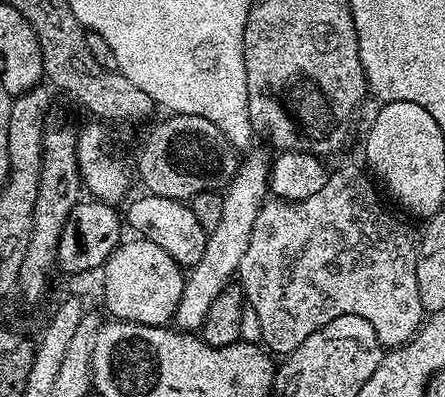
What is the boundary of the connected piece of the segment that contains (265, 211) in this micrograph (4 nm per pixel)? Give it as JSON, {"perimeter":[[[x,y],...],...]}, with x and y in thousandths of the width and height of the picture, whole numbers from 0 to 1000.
{"perimeter":[[[800,418],[748,426],[728,471],[701,494],[667,509],[604,504],[580,534],[580,554],[571,554],[571,584],[562,584],[562,617],[553,645],[544,645],[535,710],[555,768],[580,786],[591,869],[613,894],[654,892],[688,846],[760,806],[760,796],[813,796],[865,877],[906,872],[955,809],[957,786],[939,746],[937,592],[926,592],[924,574],[854,511],[836,471],[838,451],[811,428]]]}

